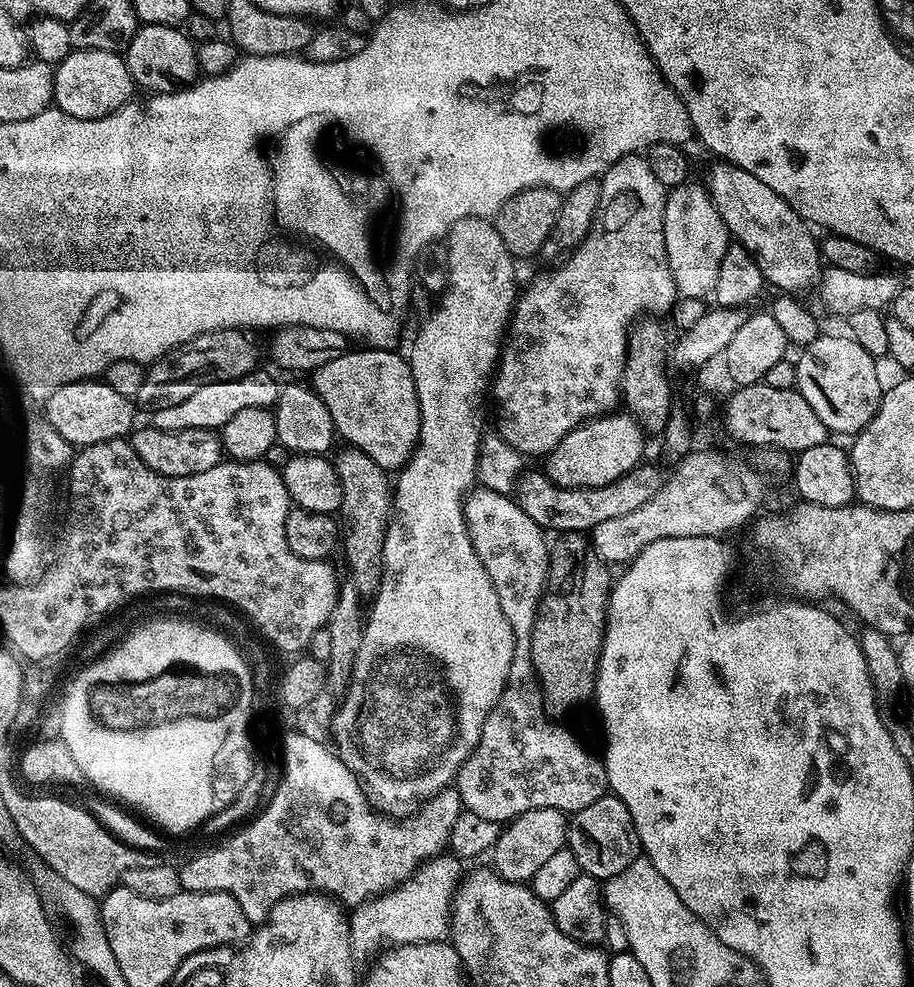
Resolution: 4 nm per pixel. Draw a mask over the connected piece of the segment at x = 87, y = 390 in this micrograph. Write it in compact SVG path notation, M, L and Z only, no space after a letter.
M96 378L81 380L79 384L68 385L52 393L47 397L46 404L48 404L46 414L49 420L73 446L125 439L138 424L137 405L122 398L122 394L118 394L118 390L111 388L107 382L101 382Z

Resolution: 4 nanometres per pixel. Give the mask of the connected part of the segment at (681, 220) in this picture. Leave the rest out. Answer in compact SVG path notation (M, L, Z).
M689 182L671 189L664 198L664 233L666 234L666 258L670 262L670 274L674 274L677 293L681 297L708 298L712 296L714 286L718 282L718 266L722 266L722 257L730 243L728 227L722 222L722 214L712 201L703 183Z

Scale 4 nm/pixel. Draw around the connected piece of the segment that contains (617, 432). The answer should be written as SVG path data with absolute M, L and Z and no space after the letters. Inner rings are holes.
M627 411L597 416L595 420L587 420L579 428L570 430L570 434L566 434L566 438L562 438L562 442L547 453L546 475L563 488L593 488L612 484L645 459L644 439L644 429Z

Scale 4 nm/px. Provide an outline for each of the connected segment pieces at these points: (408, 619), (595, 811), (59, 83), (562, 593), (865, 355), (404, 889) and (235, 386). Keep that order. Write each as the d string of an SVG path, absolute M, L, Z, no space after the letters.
M467 216L462 218L446 237L448 253L450 254L450 274L446 291L439 297L432 312L432 317L423 323L420 333L416 336L416 345L412 348L410 363L414 374L414 386L418 394L420 407L420 440L416 449L403 468L399 469L394 480L394 495L392 498L391 519L385 532L385 546L382 550L381 582L376 593L371 597L372 609L367 609L364 621L364 633L358 650L358 658L354 660L354 670L348 680L339 701L340 709L332 716L332 740L334 751L347 768L359 779L366 789L367 795L375 801L377 813L388 818L408 818L413 815L427 800L443 792L455 781L460 768L470 758L470 754L478 746L482 726L493 706L498 702L502 690L510 674L510 662L514 662L516 639L514 630L510 630L510 622L502 614L502 606L498 602L498 590L494 590L494 582L486 574L486 566L478 558L464 521L464 502L469 492L477 483L477 468L479 466L480 444L486 433L484 427L484 395L489 395L494 384L494 373L502 355L502 345L506 340L506 329L511 321L512 313L518 299L516 288L517 261L506 250L506 242L502 242L502 234L498 234L495 223L482 216Z
M611 794L571 813L566 847L572 851L574 858L578 858L581 873L601 882L622 874L622 870L626 870L626 866L630 866L630 862L634 862L642 852L630 810L626 810L620 799Z
M84 48L80 53L71 53L65 60L57 63L54 75L56 77L55 107L74 118L97 120L114 114L133 99L134 81L128 69L127 59L114 52Z
M564 534L556 545L551 545L546 560L546 583L542 588L540 606L532 631L532 665L536 671L536 683L544 701L544 711L552 718L564 718L567 712L579 704L593 699L596 691L596 667L600 661L600 647L604 641L604 621L608 607L608 594L612 590L613 577L608 577L609 565L594 554L589 537L584 534Z
M821 334L813 344L807 345L800 357L795 357L796 391L810 402L814 414L822 418L829 433L841 432L847 438L855 437L874 418L880 405L882 387L876 373L877 357L872 356L851 335L828 336Z
M441 854L425 860L409 880L399 884L397 888L392 888L388 892L383 892L381 896L376 896L372 900L361 904L359 908L351 909L348 922L348 937L352 947L352 958L357 962L363 960L371 961L381 950L389 946L399 946L402 944L425 944L431 940L443 941L450 932L450 917L452 915L452 897L456 895L456 888L462 879L461 861L451 854Z
M257 370L237 380L218 380L204 382L197 392L189 391L184 399L176 404L160 406L156 412L155 427L165 428L171 432L180 432L183 428L223 429L226 422L247 408L271 409L280 397L281 381L276 381L268 372Z

